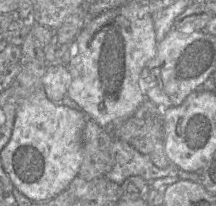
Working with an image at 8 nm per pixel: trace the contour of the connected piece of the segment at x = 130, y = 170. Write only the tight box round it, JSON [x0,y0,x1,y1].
[105,137,199,185]

